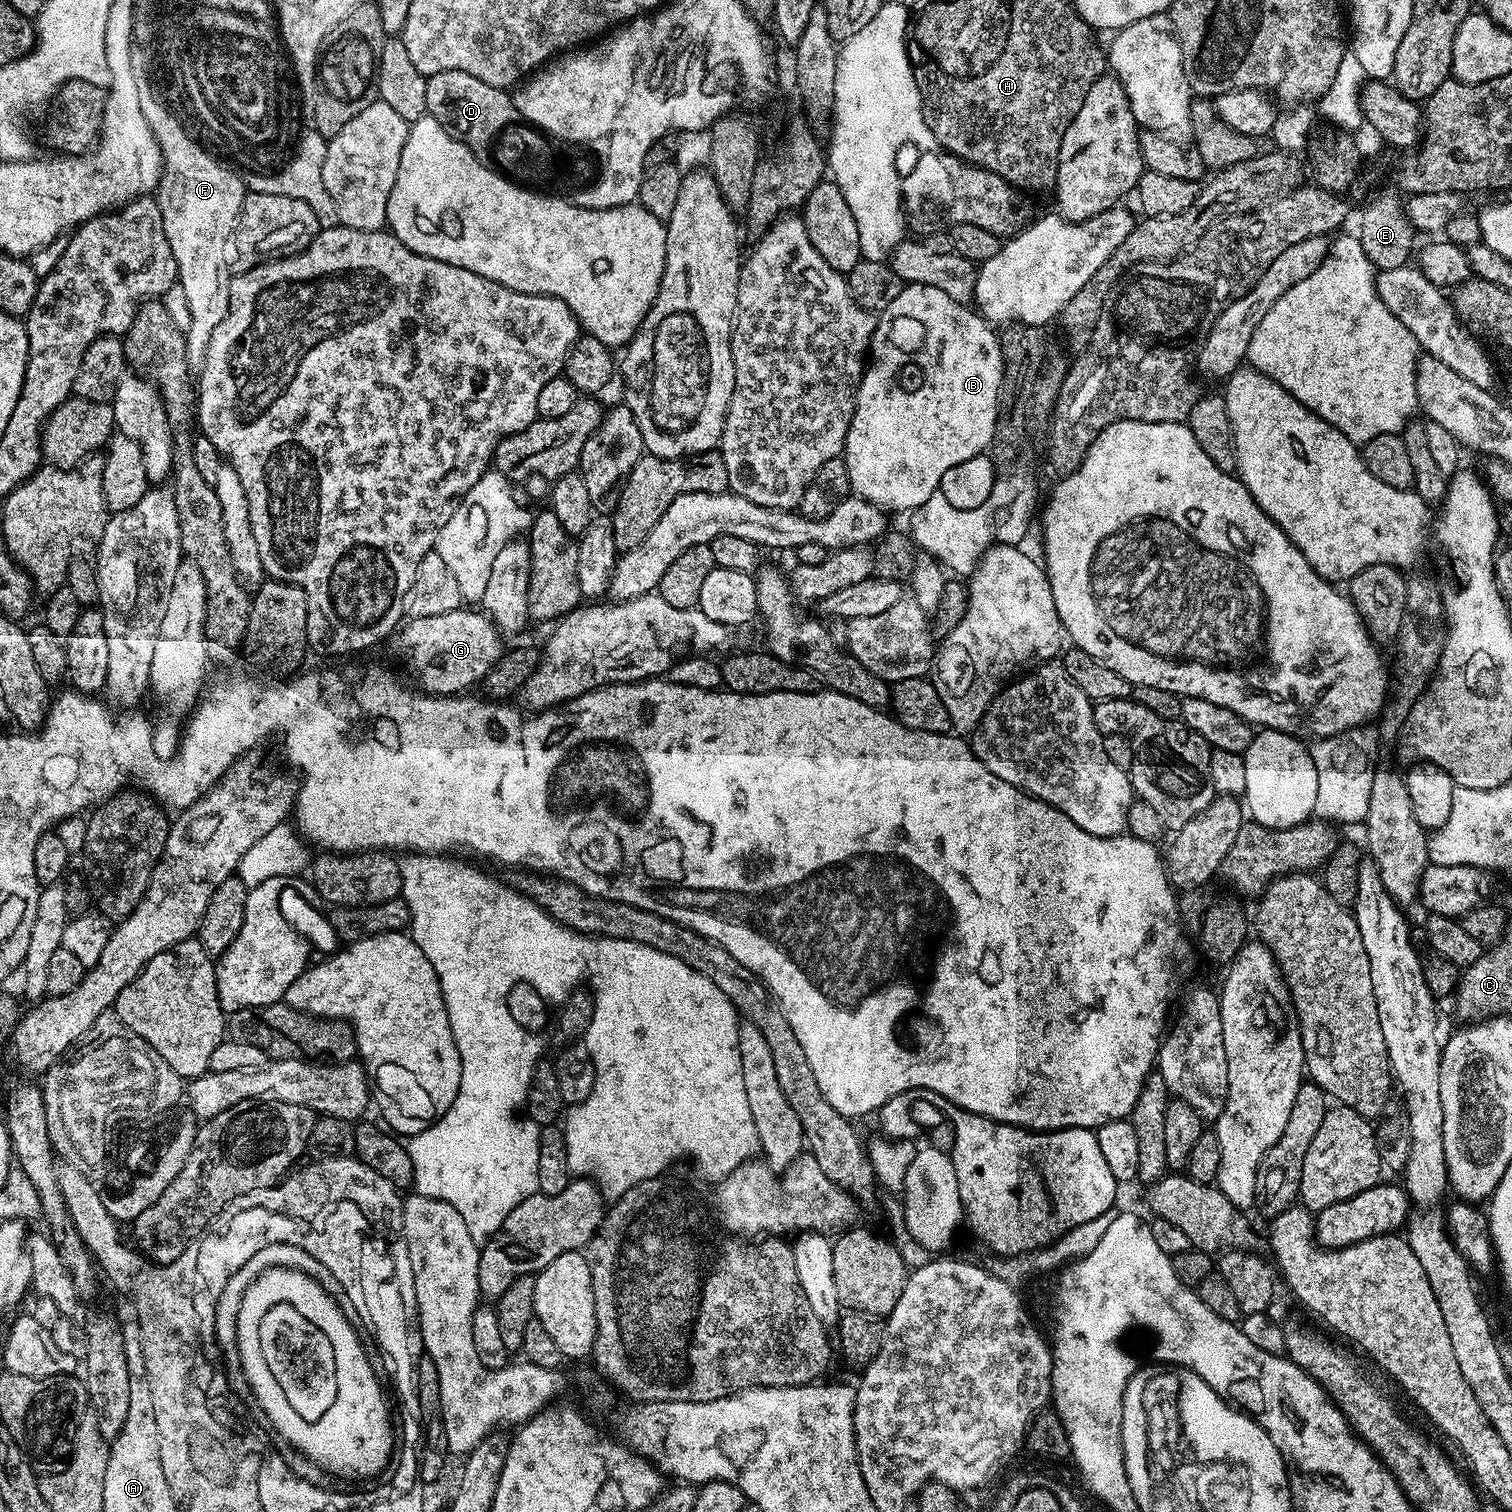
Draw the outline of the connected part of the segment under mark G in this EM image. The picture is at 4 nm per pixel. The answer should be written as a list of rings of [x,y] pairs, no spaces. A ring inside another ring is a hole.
[[[461,606],[446,614],[434,614],[431,618],[411,618],[399,629],[395,637],[396,652],[416,675],[419,691],[430,696],[467,693],[479,685],[504,655],[505,641],[495,622],[483,611],[471,612],[468,608],[471,607]]]

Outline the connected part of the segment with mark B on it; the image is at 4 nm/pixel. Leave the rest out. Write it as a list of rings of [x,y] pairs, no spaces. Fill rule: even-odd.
[[[905,283],[898,298],[894,298],[894,302],[890,302],[890,306],[886,306],[886,310],[879,313],[870,345],[870,359],[864,369],[864,377],[856,387],[856,409],[852,415],[850,430],[846,434],[842,453],[852,492],[889,513],[908,514],[913,508],[922,505],[930,494],[940,490],[942,474],[946,474],[946,470],[950,470],[950,466],[958,466],[958,462],[966,462],[966,458],[981,455],[991,445],[994,438],[994,422],[998,414],[1001,386],[1002,350],[1000,349],[999,335],[994,331],[993,325],[989,324],[979,311],[973,310],[967,304],[960,304],[935,286]]]

